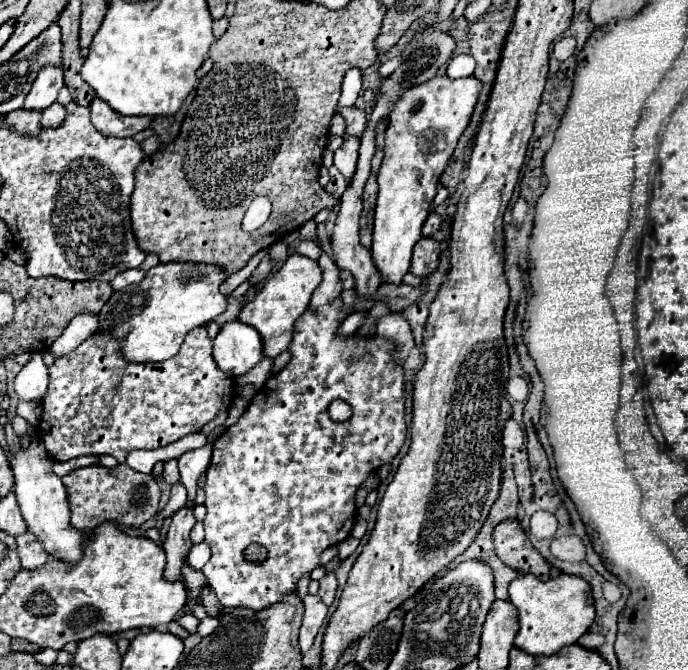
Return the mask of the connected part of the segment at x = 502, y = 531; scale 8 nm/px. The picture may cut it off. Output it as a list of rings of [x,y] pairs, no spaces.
[[[518,520],[500,522],[492,532],[492,542],[506,566],[522,574],[534,574],[540,580],[550,578],[550,564],[532,548]]]

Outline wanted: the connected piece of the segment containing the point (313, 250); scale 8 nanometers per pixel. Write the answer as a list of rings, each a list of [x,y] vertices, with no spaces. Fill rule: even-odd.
[[[298,240],[298,242],[294,242],[294,244],[296,244],[296,252],[298,252],[298,254],[304,254],[304,256],[308,256],[308,258],[318,260],[318,256],[320,256],[318,244],[314,244],[314,242],[304,242],[304,240]]]

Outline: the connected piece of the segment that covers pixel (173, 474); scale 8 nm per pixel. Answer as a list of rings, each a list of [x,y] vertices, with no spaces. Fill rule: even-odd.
[[[172,458],[172,460],[168,460],[168,462],[164,462],[164,480],[168,482],[168,484],[174,484],[174,482],[178,482],[180,480],[180,474],[178,474],[178,464],[176,464],[176,460]]]

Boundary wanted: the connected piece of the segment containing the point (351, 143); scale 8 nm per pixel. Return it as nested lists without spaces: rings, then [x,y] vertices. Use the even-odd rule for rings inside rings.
[[[346,138],[344,144],[334,152],[334,166],[340,170],[346,182],[350,182],[354,176],[358,162],[358,146],[360,146],[358,138]]]

